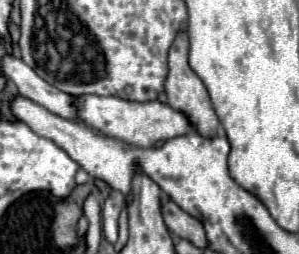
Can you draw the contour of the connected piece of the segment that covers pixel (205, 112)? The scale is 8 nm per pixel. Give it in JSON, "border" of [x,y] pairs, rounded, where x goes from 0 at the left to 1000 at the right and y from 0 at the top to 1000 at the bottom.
{"border":[[[595,130],[575,185],[569,185],[569,224],[562,224],[562,256],[569,256],[569,287],[555,303],[555,374],[562,374],[562,406],[575,429],[615,445],[635,476],[635,492],[676,531],[676,539],[716,539],[729,516],[729,461],[722,437],[709,429],[702,406],[702,374],[676,327],[676,311],[642,280],[642,264],[629,256],[629,138],[622,130]]]}

